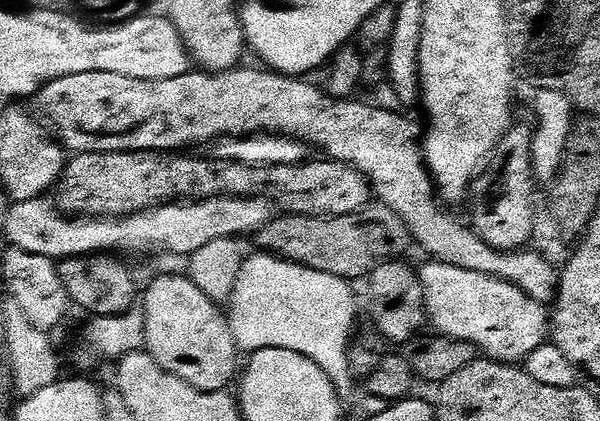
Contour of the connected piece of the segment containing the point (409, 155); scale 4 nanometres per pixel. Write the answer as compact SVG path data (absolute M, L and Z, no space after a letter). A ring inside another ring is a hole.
M240 65L232 69L232 71L223 71L212 73L202 69L188 69L181 77L169 77L168 79L158 79L157 81L141 81L137 77L121 77L121 73L73 73L69 77L61 77L57 81L47 83L39 91L35 92L33 102L35 102L34 110L45 120L47 118L46 126L57 136L58 142L62 144L68 152L82 153L84 151L157 151L160 153L175 153L180 149L191 149L187 147L195 147L198 143L207 143L210 139L214 141L222 140L224 137L246 137L256 133L270 133L272 135L290 135L292 139L301 139L304 143L310 145L312 148L320 147L322 154L329 159L335 159L339 163L348 163L353 169L357 169L357 173L361 173L367 179L367 184L371 186L371 194L378 202L385 204L389 209L393 209L393 213L397 213L397 217L401 217L401 221L405 221L405 225L409 229L411 238L416 248L420 247L423 251L428 251L432 260L448 263L457 269L469 269L473 273L485 273L489 277L497 277L501 281L511 283L517 289L521 289L521 293L525 293L529 297L533 297L533 301L547 305L555 298L555 292L559 289L560 272L549 261L545 261L543 257L539 256L535 250L520 249L518 251L498 251L493 249L491 245L485 245L485 241L477 234L466 222L461 223L457 219L453 219L445 210L444 204L439 198L439 192L435 186L435 180L430 171L427 169L427 160L423 158L423 144L421 142L421 131L415 128L415 123L411 119L406 119L406 114L397 111L387 111L378 105L367 103L355 103L354 98L350 99L334 99L326 95L320 87L315 86L314 82L308 81L303 77L296 77L293 75L280 75L278 71L264 69L262 66L254 65L255 67L247 67L248 65Z

